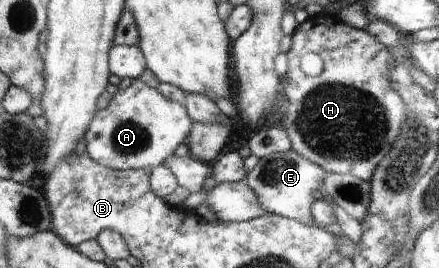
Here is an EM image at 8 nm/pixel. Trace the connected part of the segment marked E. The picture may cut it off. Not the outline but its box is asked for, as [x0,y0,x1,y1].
[244,151,325,226]

